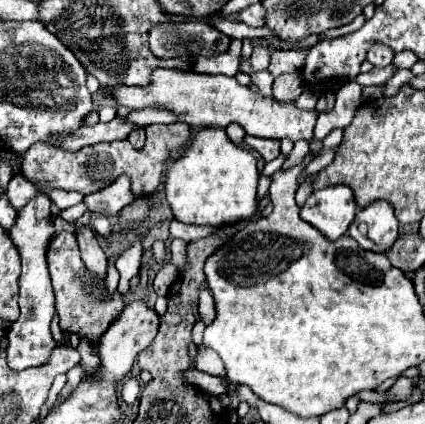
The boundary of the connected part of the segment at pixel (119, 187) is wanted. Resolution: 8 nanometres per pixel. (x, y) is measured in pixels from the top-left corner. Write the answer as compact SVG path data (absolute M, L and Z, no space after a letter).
M124 174L124 176L116 178L116 182L112 182L112 186L106 186L100 192L88 194L84 198L84 204L88 206L90 212L112 218L124 206L128 206L128 202L134 202L134 200L136 200L136 196L130 190L130 178Z

